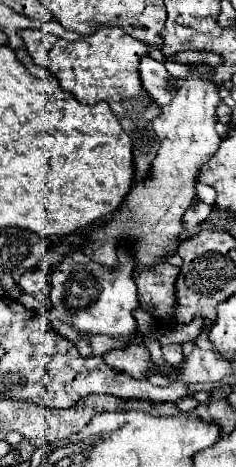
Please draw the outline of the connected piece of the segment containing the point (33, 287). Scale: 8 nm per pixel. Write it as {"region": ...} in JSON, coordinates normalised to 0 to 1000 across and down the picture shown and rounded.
{"region":[[[131,574],[131,578],[114,578],[114,582],[89,591],[81,612],[97,617],[97,625],[157,630],[157,625],[199,621],[208,600],[199,600],[199,587],[191,587],[182,578],[165,578],[165,574]]]}

